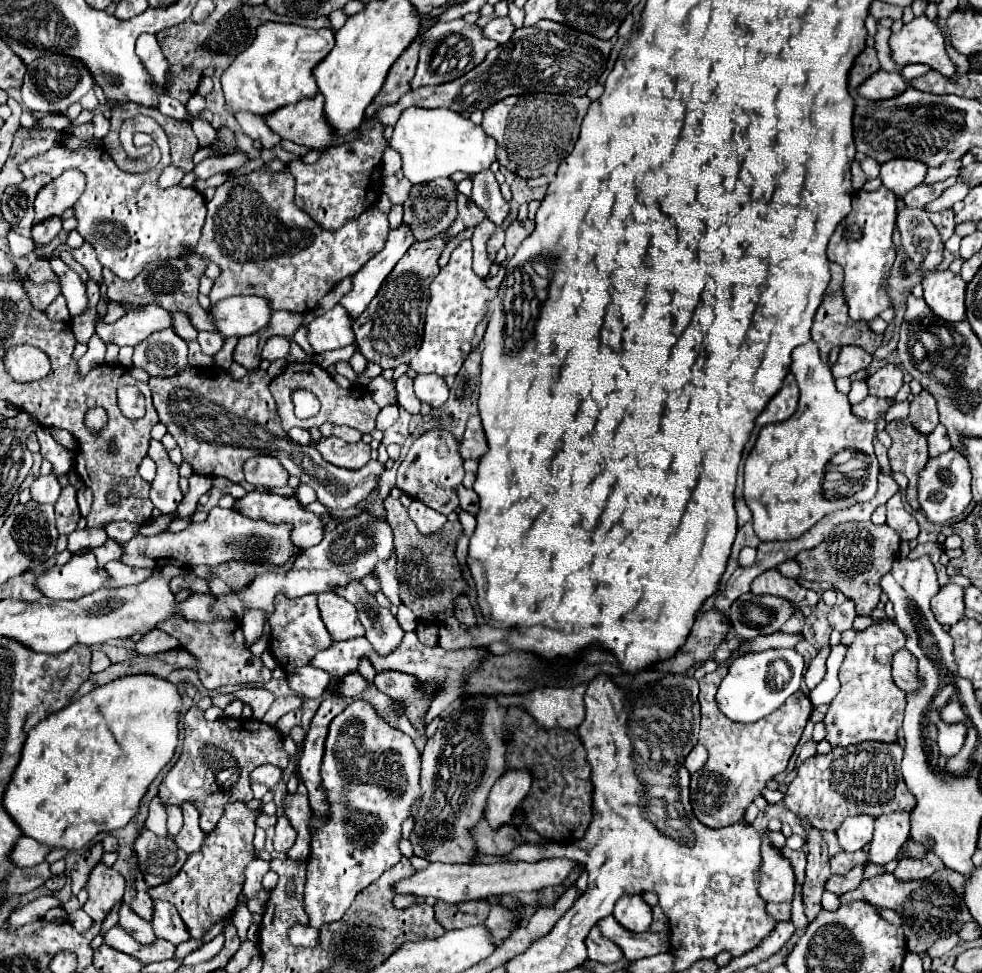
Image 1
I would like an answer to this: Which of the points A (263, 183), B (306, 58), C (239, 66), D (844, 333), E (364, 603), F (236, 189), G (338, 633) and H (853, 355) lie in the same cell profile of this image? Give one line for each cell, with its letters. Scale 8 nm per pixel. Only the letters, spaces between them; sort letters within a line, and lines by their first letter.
A F
B C
D
E
G
H

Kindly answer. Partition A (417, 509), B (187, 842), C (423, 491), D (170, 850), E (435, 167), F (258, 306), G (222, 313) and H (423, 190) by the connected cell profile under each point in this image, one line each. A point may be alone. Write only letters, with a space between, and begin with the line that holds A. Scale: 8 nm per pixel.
A
B
C
D
E
F G
H

